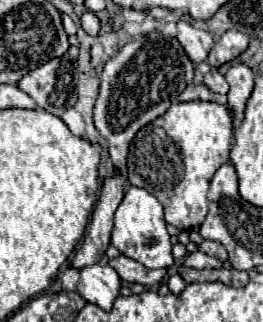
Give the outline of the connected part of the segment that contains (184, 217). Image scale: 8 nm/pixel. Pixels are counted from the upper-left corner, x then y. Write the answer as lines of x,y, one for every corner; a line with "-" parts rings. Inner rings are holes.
178,102
172,104
166,114
140,128
132,140
128,154
128,180
132,186
146,188
164,206
164,220
180,230
198,230
208,214
208,184
214,172
228,160
232,142
232,116
226,106
218,102
-
162,130
164,136
156,136

